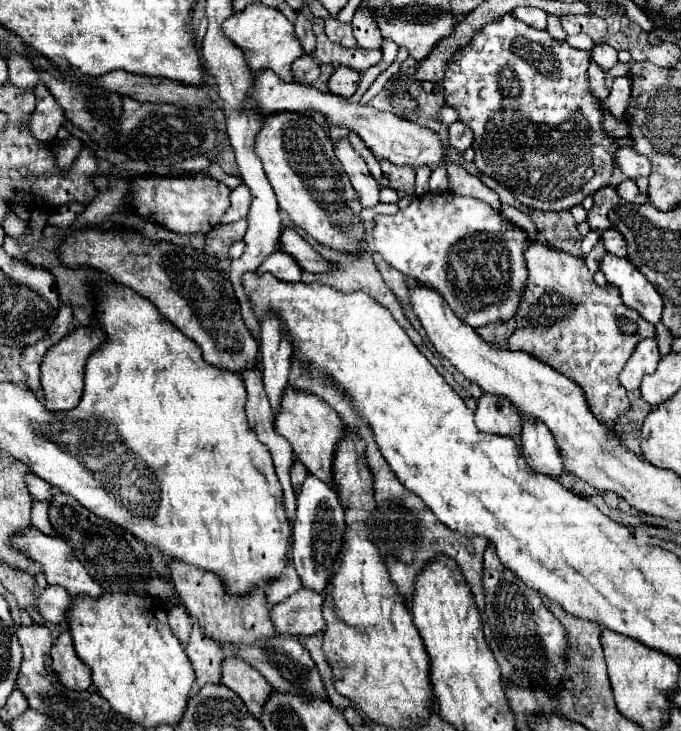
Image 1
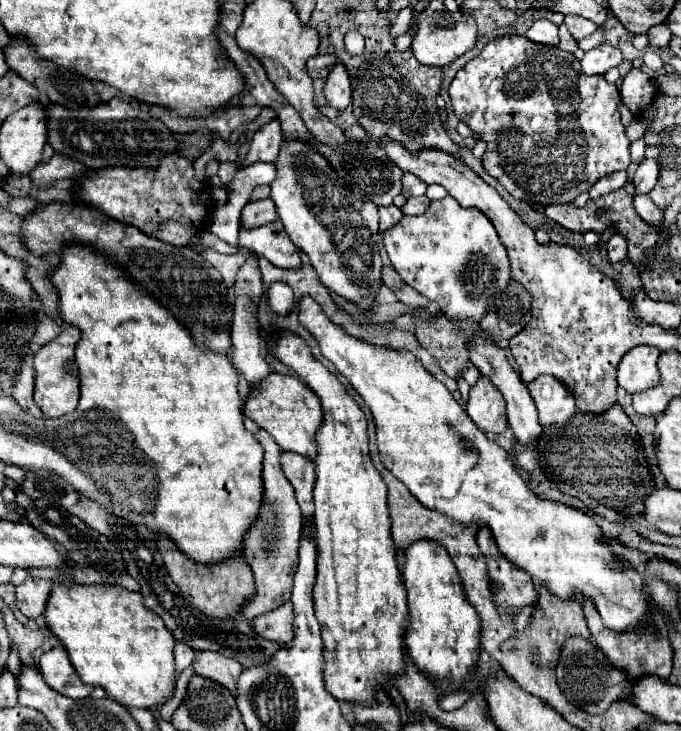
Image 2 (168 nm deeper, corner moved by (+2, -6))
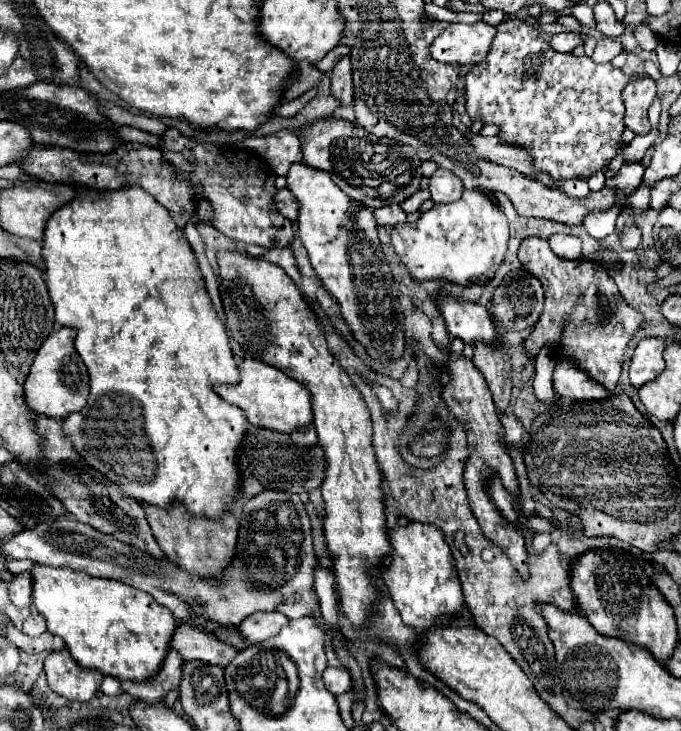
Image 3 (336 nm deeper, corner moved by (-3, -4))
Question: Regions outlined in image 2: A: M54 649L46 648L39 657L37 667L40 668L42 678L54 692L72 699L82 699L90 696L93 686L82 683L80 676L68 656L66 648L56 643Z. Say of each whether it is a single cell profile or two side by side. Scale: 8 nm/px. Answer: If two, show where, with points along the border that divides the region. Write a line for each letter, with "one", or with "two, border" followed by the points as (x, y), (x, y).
A: one

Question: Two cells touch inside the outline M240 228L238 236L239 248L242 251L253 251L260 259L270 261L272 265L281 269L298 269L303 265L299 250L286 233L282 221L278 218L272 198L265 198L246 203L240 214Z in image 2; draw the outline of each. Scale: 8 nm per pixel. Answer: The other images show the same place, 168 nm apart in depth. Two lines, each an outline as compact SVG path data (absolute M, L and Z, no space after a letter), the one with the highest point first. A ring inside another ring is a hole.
M265 198L246 203L240 214L240 228L257 228L278 219L272 198Z
M280 218L257 228L241 228L238 236L242 251L253 251L260 259L281 269L298 269L303 265L299 250L286 233Z

